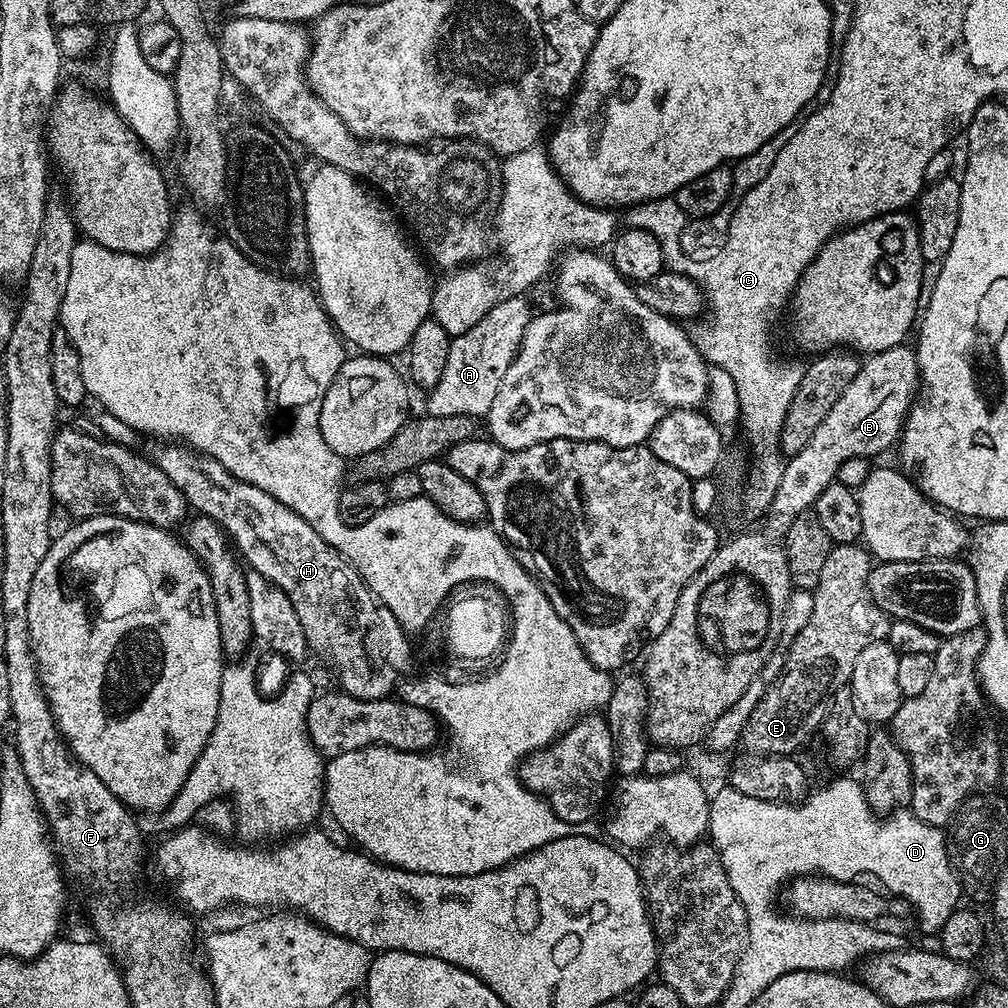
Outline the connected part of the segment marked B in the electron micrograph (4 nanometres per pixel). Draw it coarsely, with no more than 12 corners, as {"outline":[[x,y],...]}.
{"outline":[[911,347],[874,352],[766,513],[777,534],[845,462],[899,441],[919,383]]}

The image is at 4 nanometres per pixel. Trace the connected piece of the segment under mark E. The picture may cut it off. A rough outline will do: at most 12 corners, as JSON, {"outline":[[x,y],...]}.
{"outline":[[832,547],[814,612],[742,737],[756,758],[796,754],[854,661],[888,639],[860,612],[873,557]]}

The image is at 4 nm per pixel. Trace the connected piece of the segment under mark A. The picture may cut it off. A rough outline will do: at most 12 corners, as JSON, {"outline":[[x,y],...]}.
{"outline":[[505,295],[452,337],[427,415],[487,417],[534,315]]}

